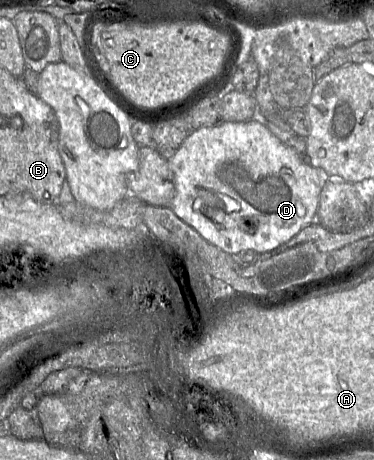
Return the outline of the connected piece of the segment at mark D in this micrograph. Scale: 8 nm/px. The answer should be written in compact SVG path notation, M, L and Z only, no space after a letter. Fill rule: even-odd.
M251 119L245 122L219 121L214 125L192 130L176 153L168 159L168 164L175 184L175 195L169 207L181 220L193 227L206 241L228 254L244 252L261 254L271 252L288 242L304 227L317 219L319 195L324 185L319 179L318 169L311 164L303 162L293 149L284 145L265 125L257 120Z

